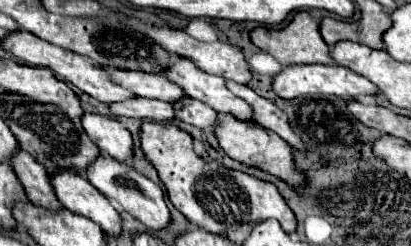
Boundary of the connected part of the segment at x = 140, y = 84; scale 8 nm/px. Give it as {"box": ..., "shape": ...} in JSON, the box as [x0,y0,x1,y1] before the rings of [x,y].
{"box":[101,67,185,101],"shape":[[[101,67],[109,79],[115,83],[121,83],[125,89],[133,91],[139,97],[149,97],[149,99],[161,99],[161,101],[177,101],[185,97],[179,85],[171,83],[163,75],[145,75],[143,71],[119,71],[115,67]]]}

